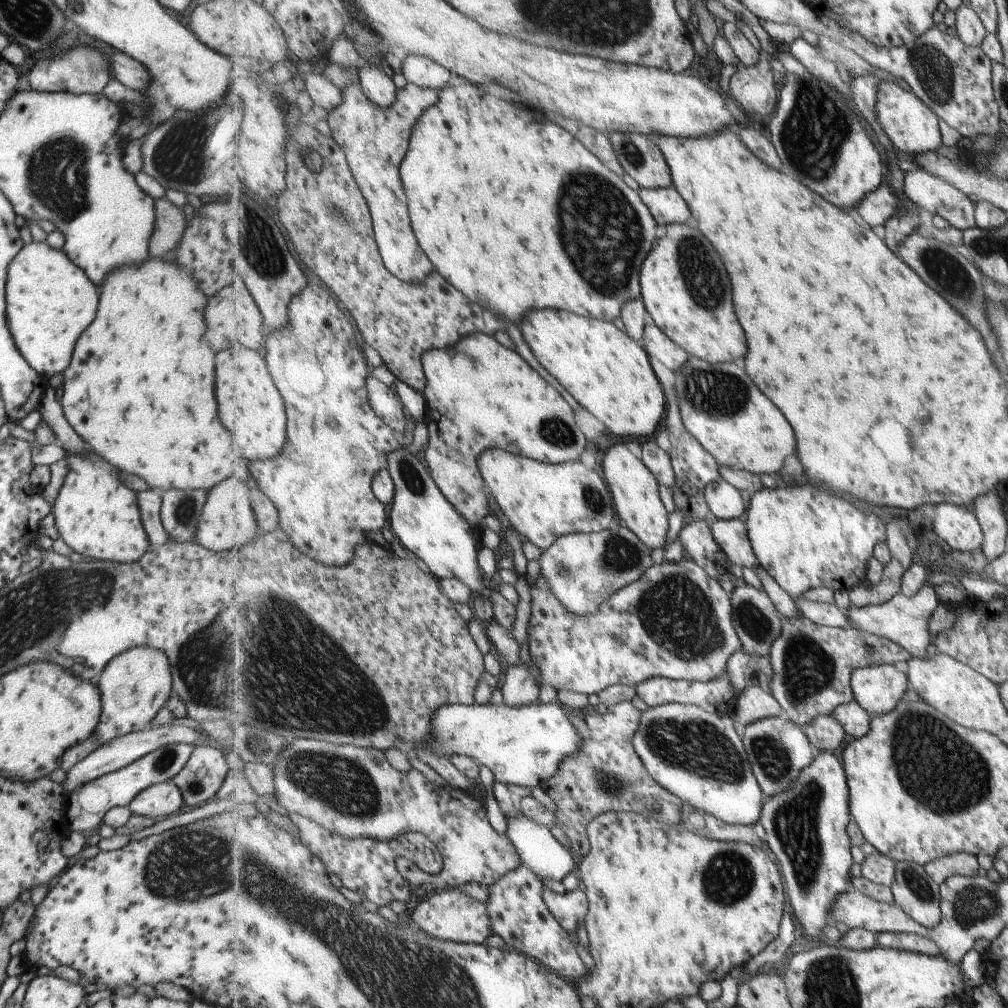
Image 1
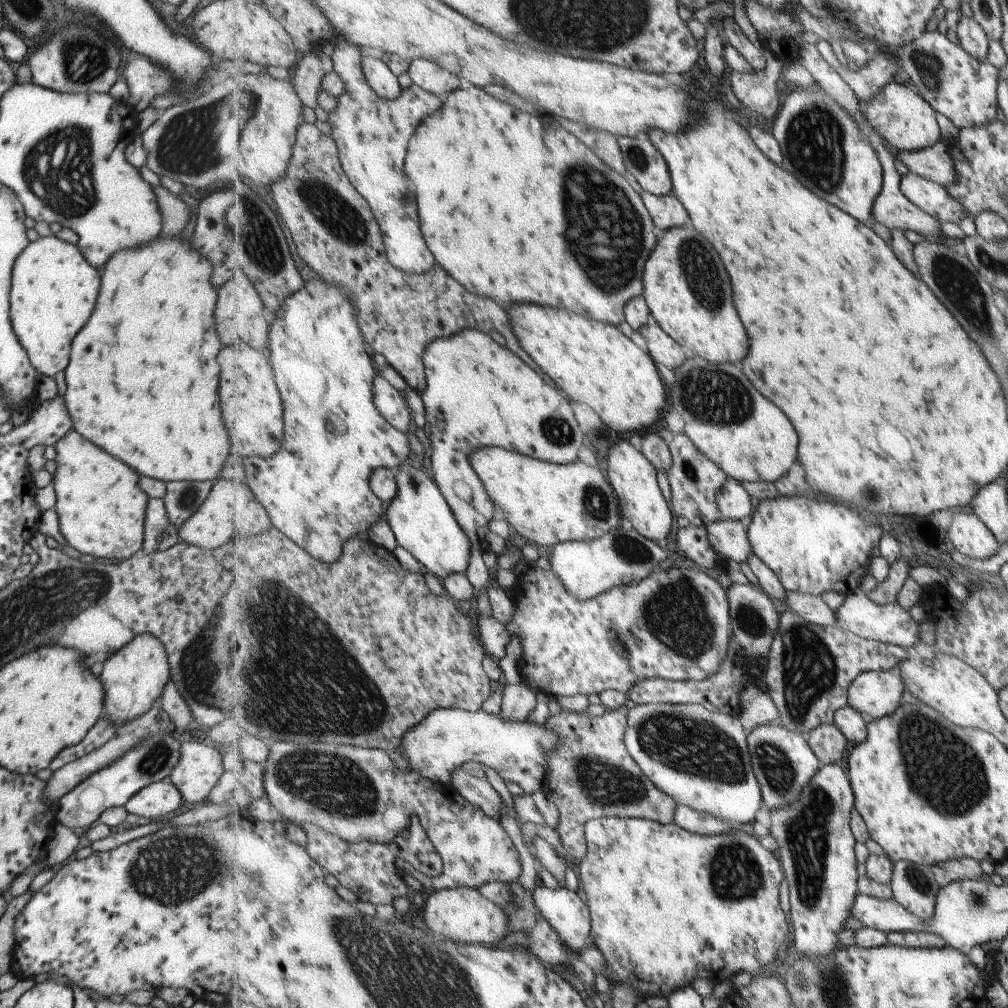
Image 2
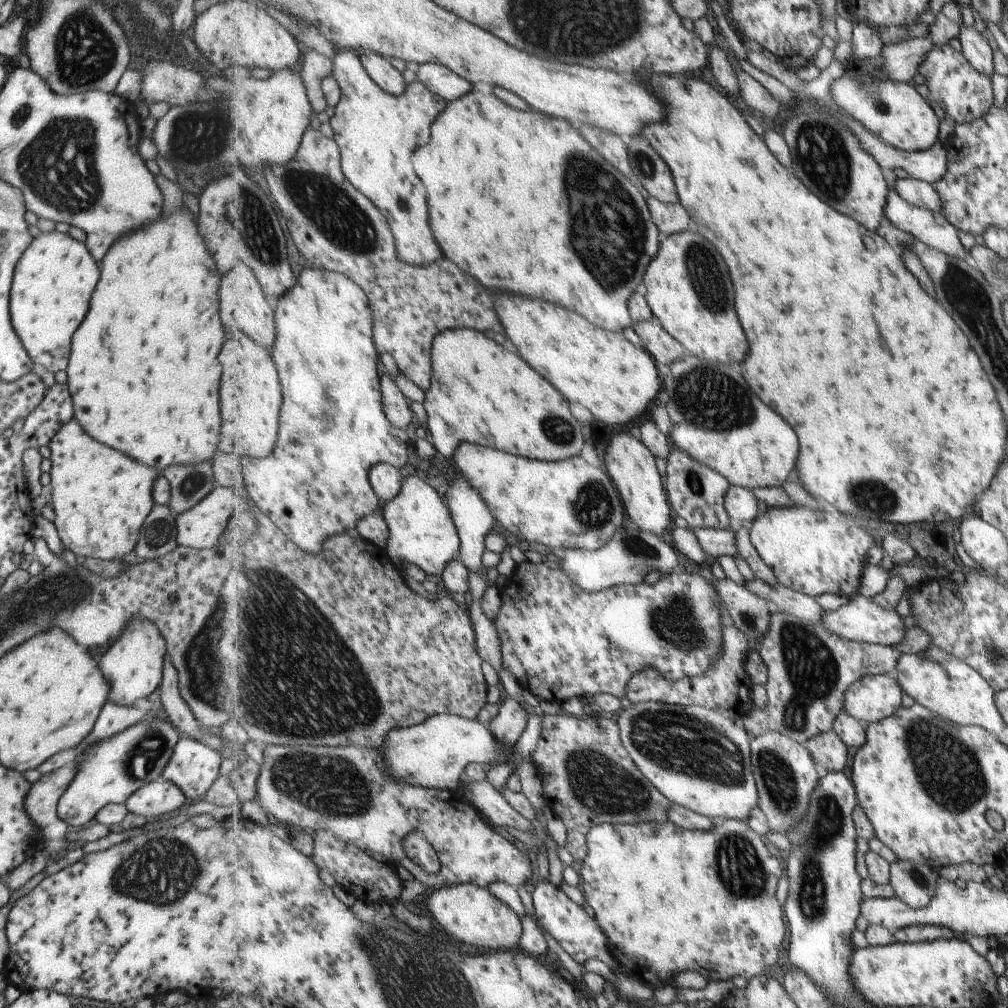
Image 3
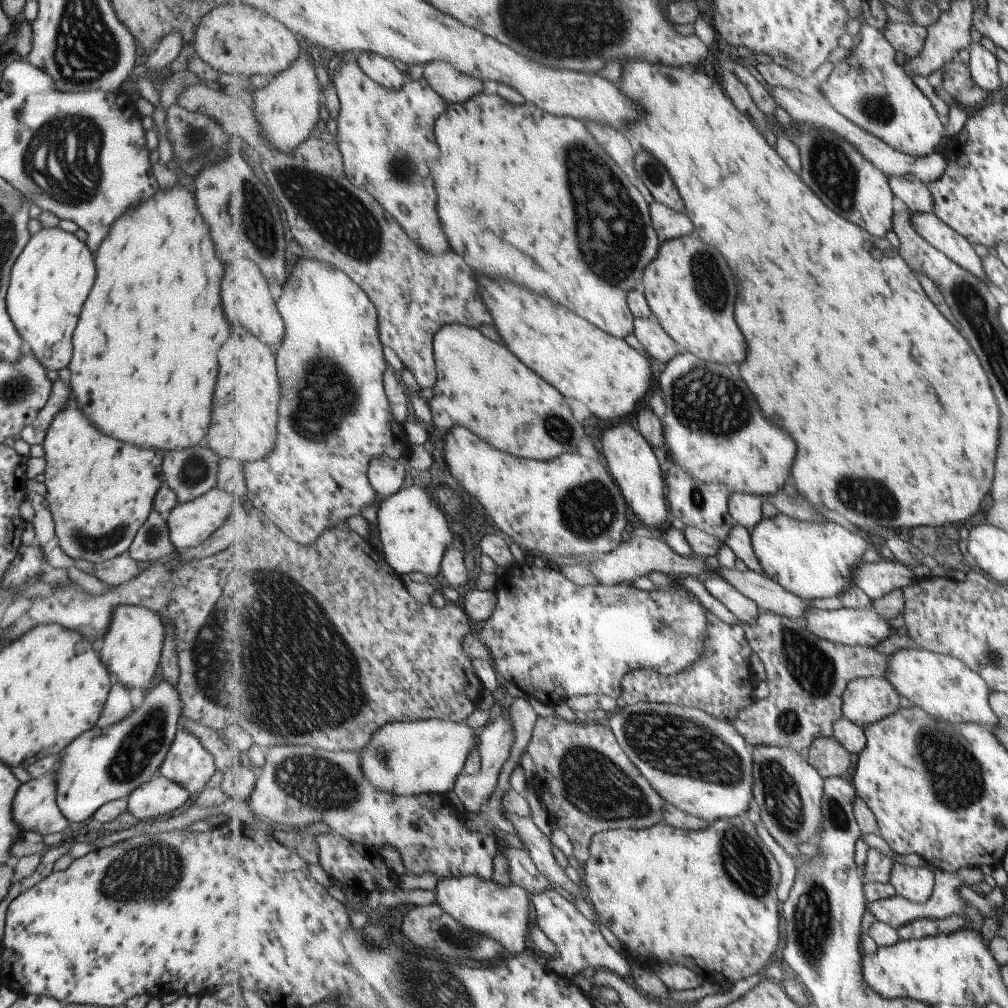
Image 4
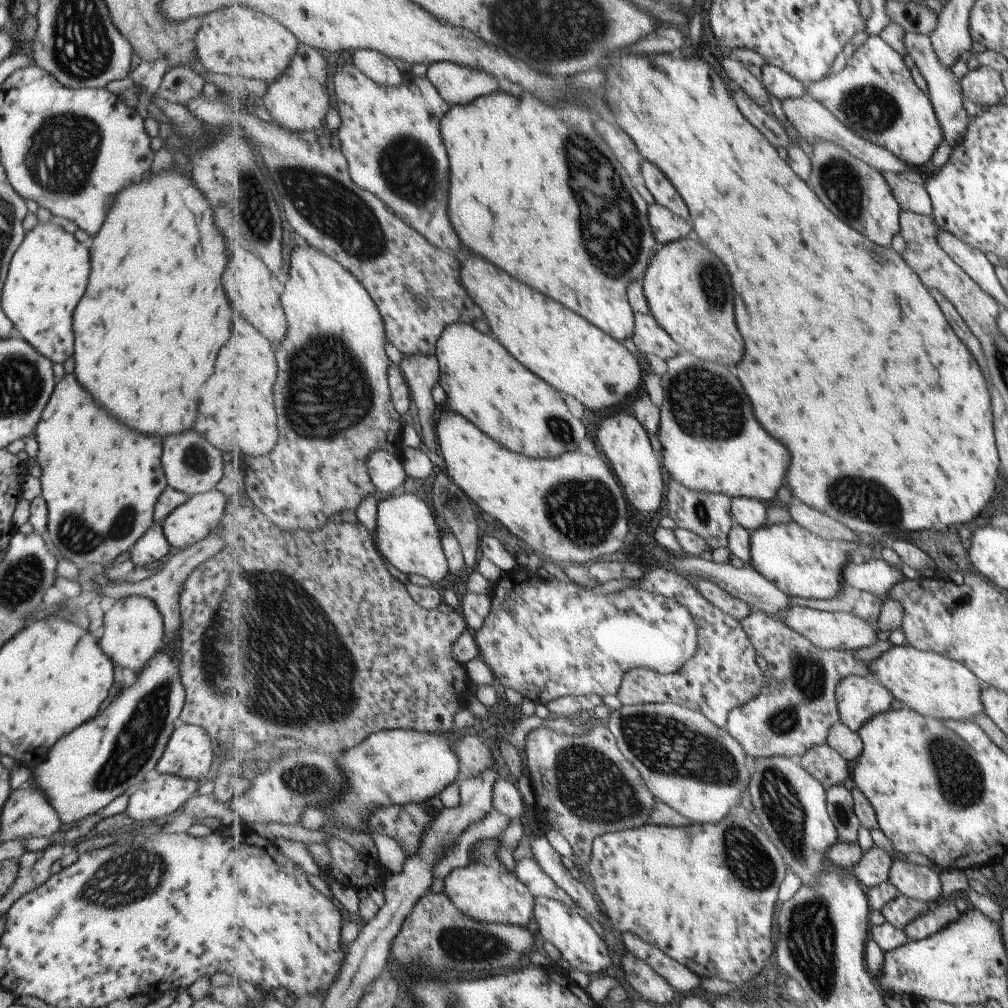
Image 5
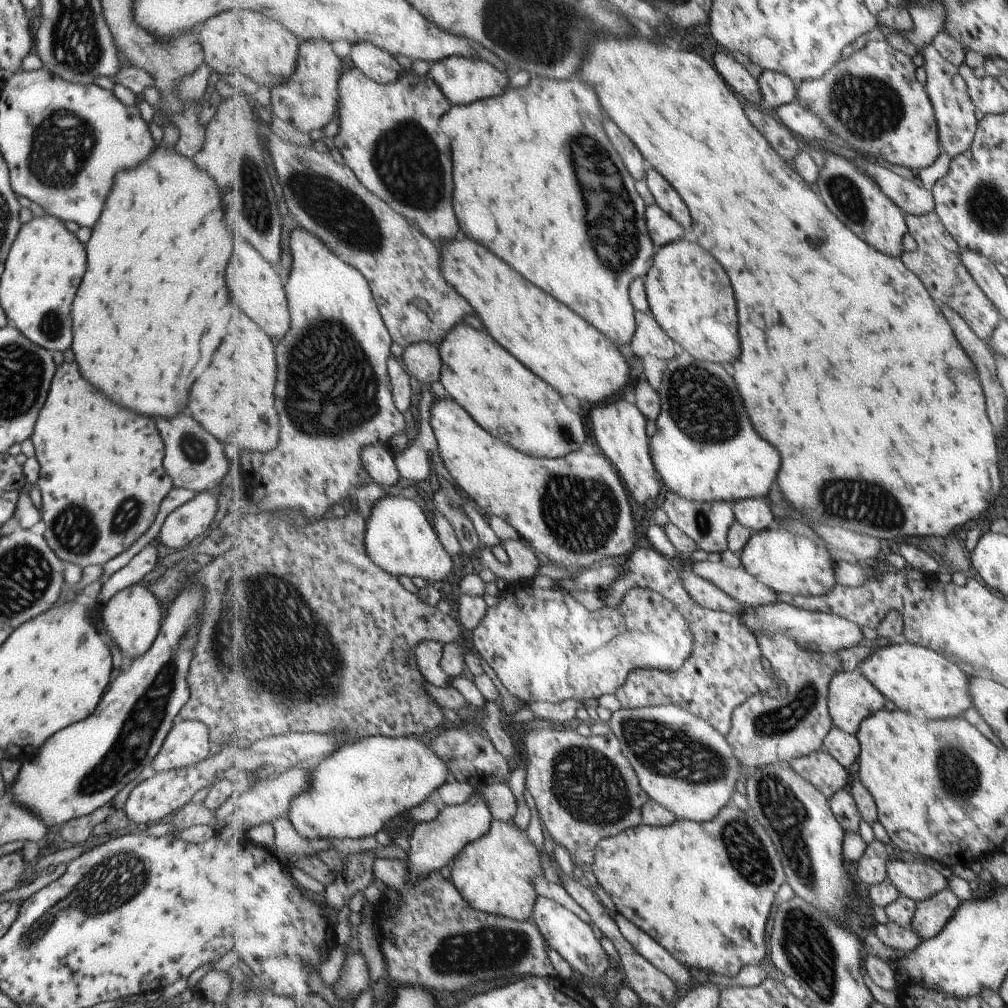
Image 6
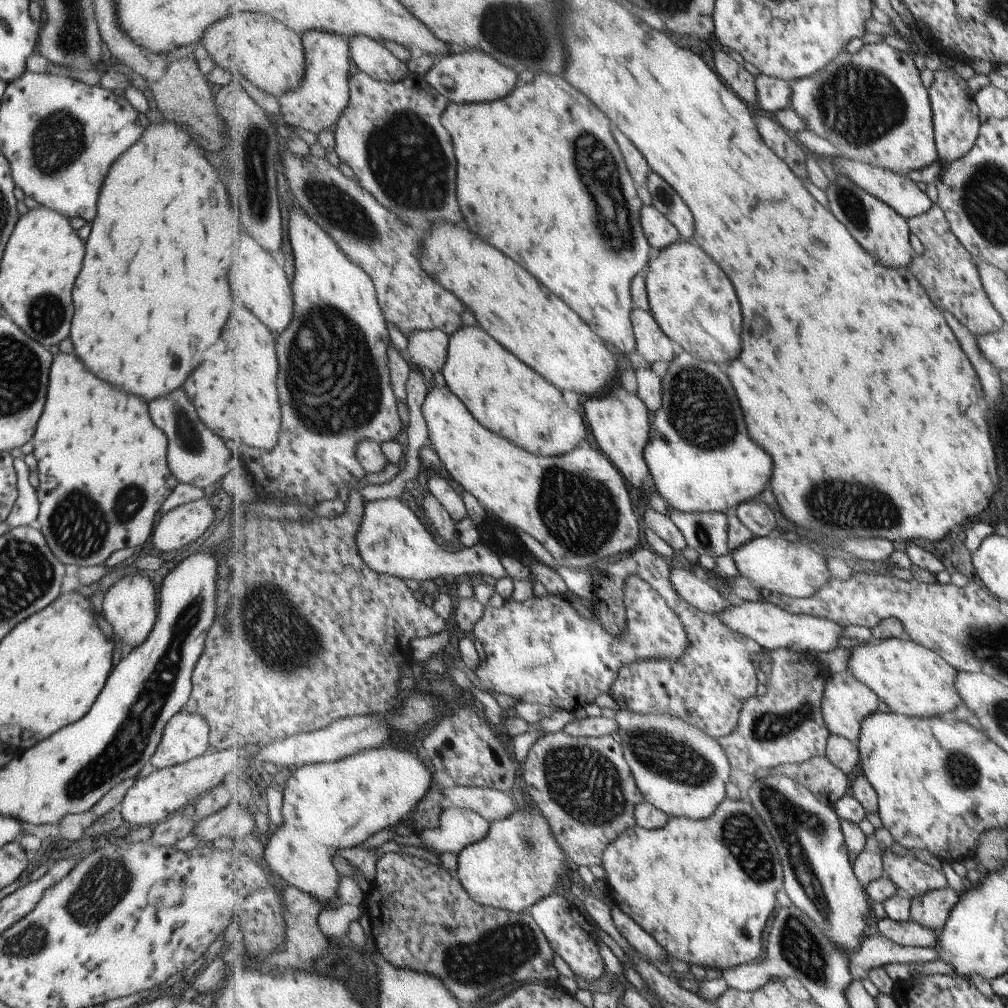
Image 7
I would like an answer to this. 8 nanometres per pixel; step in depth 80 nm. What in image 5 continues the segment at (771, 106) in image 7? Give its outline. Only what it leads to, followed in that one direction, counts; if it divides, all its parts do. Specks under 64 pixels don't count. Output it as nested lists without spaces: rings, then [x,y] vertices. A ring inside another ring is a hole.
[[[763,64],[761,71],[764,87],[779,102],[785,98],[803,98],[805,93],[808,94],[806,85],[779,67]]]

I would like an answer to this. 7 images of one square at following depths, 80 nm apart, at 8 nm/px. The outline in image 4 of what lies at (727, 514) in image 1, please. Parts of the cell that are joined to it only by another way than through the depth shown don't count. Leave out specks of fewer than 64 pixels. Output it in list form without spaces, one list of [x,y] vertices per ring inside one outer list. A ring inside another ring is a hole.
[[[733,493],[730,495],[730,513],[737,524],[754,529],[763,520],[765,498],[751,493]]]

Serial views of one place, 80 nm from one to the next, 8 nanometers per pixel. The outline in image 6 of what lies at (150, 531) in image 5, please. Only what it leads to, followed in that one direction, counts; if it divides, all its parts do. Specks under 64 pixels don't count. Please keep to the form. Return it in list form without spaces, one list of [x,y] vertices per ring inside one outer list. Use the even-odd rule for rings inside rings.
[[[149,543],[134,555],[124,567],[112,573],[102,582],[101,590],[97,594],[99,602],[105,603],[117,591],[143,581],[155,566],[158,566],[157,556]]]

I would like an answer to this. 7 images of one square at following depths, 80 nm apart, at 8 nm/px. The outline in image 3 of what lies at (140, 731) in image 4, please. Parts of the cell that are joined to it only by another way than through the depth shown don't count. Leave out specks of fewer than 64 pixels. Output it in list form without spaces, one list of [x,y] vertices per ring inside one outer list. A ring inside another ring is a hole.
[[[147,712],[139,722],[91,744],[75,760],[78,762],[75,774],[56,804],[57,816],[66,825],[81,826],[94,818],[102,806],[124,803],[132,792],[159,778],[178,737],[169,720],[152,717]]]

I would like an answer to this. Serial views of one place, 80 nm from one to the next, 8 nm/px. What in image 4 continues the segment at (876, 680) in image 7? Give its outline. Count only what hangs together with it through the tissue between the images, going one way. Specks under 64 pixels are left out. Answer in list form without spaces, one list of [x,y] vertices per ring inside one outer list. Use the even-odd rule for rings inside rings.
[[[898,649],[888,662],[886,676],[911,706],[919,707],[932,717],[959,724],[980,722],[988,728],[998,724],[998,717],[991,710],[989,687],[986,681],[951,655],[937,654],[923,649]]]

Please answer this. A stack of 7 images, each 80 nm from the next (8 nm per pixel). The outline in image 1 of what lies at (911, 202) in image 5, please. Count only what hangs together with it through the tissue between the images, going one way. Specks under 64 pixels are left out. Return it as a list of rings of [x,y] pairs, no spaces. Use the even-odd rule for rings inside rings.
[[[921,169],[907,171],[902,191],[925,217],[937,214],[962,232],[974,226],[974,203],[943,179]]]

